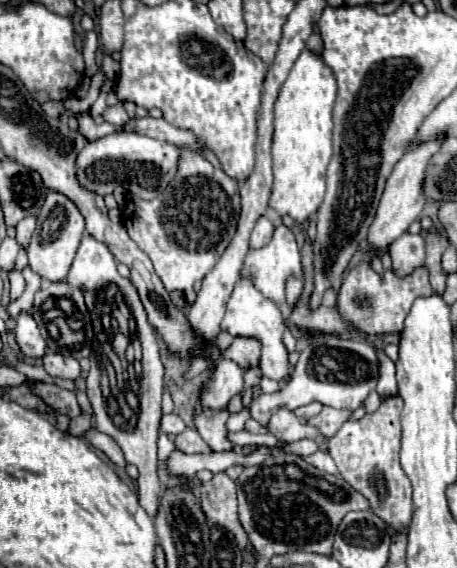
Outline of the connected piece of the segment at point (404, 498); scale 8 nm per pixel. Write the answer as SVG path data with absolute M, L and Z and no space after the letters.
M400 396L384 398L380 408L374 414L366 414L362 420L356 420L356 422L346 422L336 432L336 436L332 436L328 440L328 452L334 458L334 462L340 470L340 476L354 490L364 494L372 504L372 512L376 512L394 530L408 526L408 522L412 518L412 486L410 486L410 480L400 466L400 414L402 414L402 406L404 406L404 402Z

